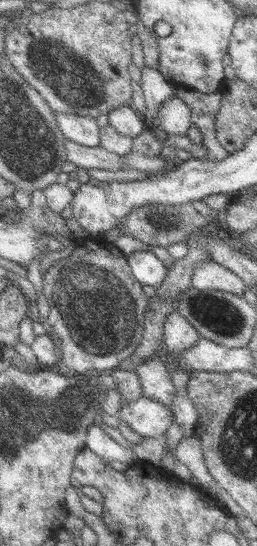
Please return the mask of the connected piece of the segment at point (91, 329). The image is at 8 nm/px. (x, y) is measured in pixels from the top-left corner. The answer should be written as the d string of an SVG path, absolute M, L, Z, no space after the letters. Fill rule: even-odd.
M81 233L76 237L76 247L72 251L71 255L64 257L61 260L56 260L48 267L48 271L43 275L43 285L42 293L49 302L50 312L47 317L47 322L53 327L55 335L51 335L51 338L57 343L57 346L62 351L62 357L60 361L60 366L63 367L66 373L72 374L83 374L88 375L90 372L94 371L97 373L110 371L117 369L118 363L124 361L135 352L136 347L141 342L141 337L144 329L145 314L147 313L147 308L149 307L150 297L148 297L142 290L143 285L134 280L131 275L129 263L127 256L124 255L112 242L109 242L104 237L92 236L88 234Z

